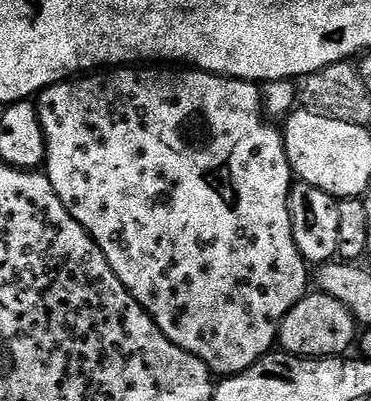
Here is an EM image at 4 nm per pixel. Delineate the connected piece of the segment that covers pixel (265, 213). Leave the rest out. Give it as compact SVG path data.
M124 65L114 69L103 69L98 73L84 73L78 77L68 79L66 83L54 83L52 87L47 87L44 91L39 92L35 103L35 111L39 114L39 124L43 130L45 145L47 146L45 174L47 180L53 185L53 189L57 193L63 208L91 234L92 241L101 249L101 253L105 253L113 273L117 273L117 277L123 282L125 289L129 289L129 293L133 298L149 313L149 317L159 326L161 333L165 333L165 337L169 337L169 341L173 341L173 345L177 345L182 351L187 351L193 357L201 360L216 376L236 375L252 367L258 359L262 359L264 355L268 354L276 346L281 320L289 313L289 309L293 309L293 305L300 303L303 296L308 294L309 291L309 287L307 287L307 271L309 271L309 267L308 264L304 263L301 253L293 241L293 229L291 228L291 218L289 217L289 201L287 198L291 192L293 176L285 153L283 133L278 126L270 127L269 124L271 123L268 116L264 114L260 88L256 84L250 83L248 79L229 79L226 75L214 75L208 71L196 71L194 69L143 70L147 69L139 65Z

